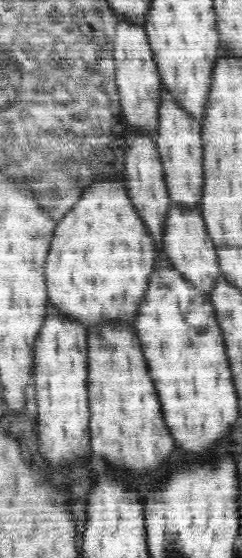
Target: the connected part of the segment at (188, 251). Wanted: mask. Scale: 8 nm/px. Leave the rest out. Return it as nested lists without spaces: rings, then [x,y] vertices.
[[[173,203],[171,205],[167,221],[164,223],[164,254],[169,263],[181,272],[181,276],[193,284],[193,288],[197,288],[199,292],[207,292],[209,295],[216,281],[219,280],[221,270],[214,243],[205,227],[205,220],[202,219],[202,211],[200,208],[185,211],[185,208],[179,208]]]

